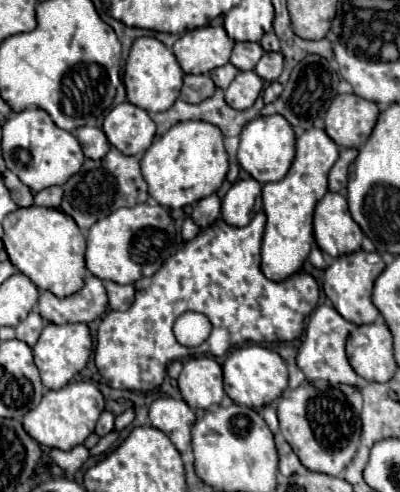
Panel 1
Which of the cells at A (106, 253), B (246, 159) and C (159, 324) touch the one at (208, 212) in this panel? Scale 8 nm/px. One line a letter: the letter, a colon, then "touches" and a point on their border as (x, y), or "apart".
A: apart
B: apart
C: touches (210, 223)

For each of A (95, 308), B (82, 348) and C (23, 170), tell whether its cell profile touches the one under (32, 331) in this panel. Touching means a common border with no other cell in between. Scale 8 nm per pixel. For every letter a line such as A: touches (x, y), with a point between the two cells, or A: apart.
A: touches (40, 315)
B: touches (40, 334)
C: apart

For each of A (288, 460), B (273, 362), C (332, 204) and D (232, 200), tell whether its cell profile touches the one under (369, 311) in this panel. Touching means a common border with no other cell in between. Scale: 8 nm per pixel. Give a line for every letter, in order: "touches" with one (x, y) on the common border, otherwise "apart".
A: apart
B: apart
C: touches (348, 253)
D: apart

